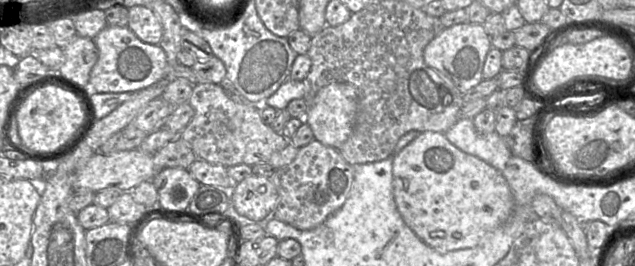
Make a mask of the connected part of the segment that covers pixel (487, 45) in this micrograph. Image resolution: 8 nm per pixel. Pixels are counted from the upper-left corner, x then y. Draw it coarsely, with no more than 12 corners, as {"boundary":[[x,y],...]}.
{"boundary":[[483,25],[444,28],[423,59],[464,94],[483,80]]}

